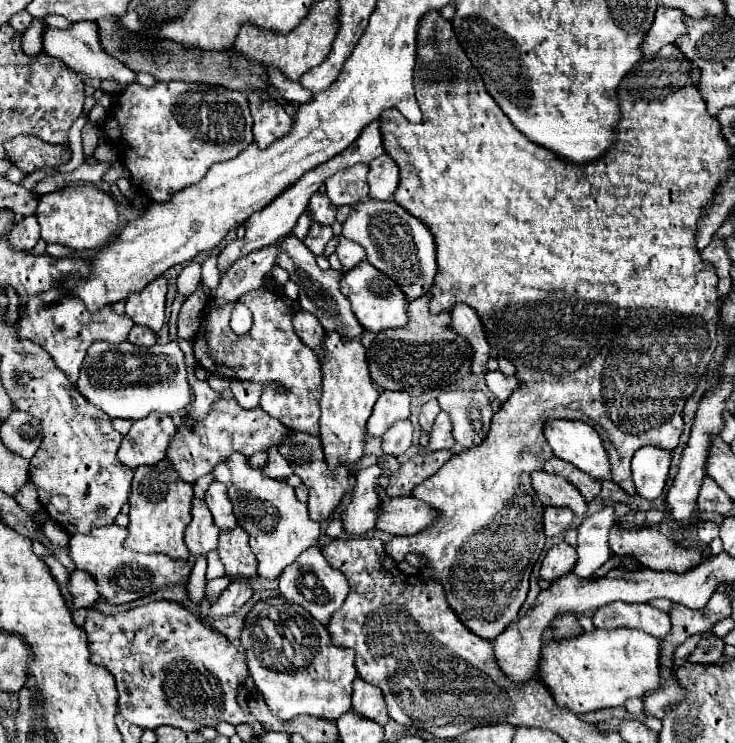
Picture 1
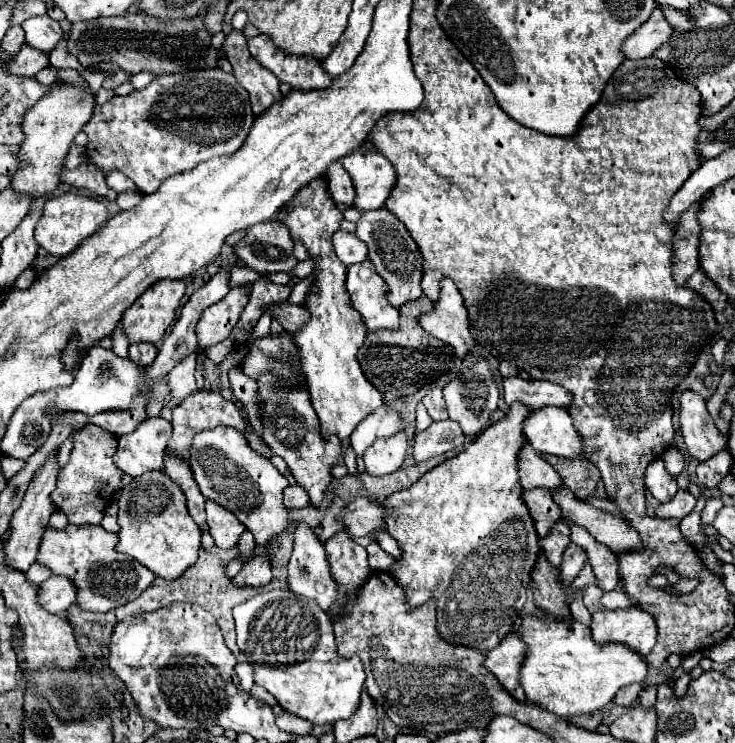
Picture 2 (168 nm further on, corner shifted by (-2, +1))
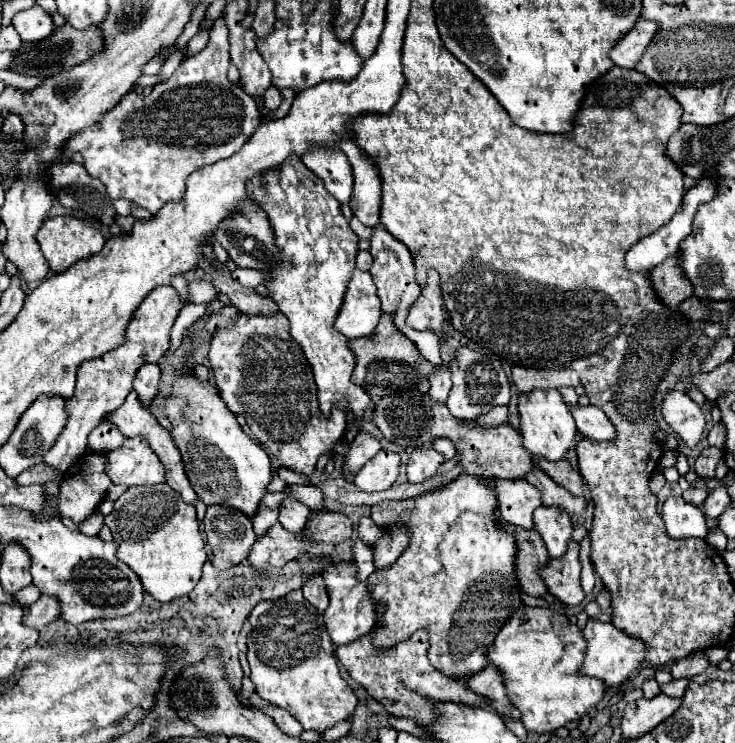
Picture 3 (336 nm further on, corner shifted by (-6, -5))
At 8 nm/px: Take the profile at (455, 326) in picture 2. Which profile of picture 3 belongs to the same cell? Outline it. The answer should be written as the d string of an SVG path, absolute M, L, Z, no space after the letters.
M428 270L426 286L420 290L420 296L410 306L408 316L406 316L406 324L416 330L432 328L438 336L442 336L442 328L444 328L448 314L446 314L446 308L442 306L442 292L440 292L438 282L440 282L438 272Z

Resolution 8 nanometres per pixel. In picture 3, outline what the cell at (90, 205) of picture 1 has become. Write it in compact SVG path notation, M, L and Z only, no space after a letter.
M52 216L52 218L44 220L42 228L36 234L36 242L38 242L42 254L46 256L50 270L60 274L60 272L66 272L78 260L86 260L86 258L98 254L106 240L104 240L100 228L96 228L92 222L86 222L86 220L80 220L74 216Z

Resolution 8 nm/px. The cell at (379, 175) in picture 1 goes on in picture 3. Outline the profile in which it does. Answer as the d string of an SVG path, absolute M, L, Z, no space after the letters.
M340 140L340 150L348 156L354 170L350 208L362 224L376 228L380 224L380 176L372 160L360 152L354 140Z

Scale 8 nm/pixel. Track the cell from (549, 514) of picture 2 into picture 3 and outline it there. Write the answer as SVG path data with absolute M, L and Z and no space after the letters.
M496 478L494 488L502 518L522 528L534 528L532 512L542 506L540 492L536 492L536 488L532 488L532 484L528 484L526 480Z

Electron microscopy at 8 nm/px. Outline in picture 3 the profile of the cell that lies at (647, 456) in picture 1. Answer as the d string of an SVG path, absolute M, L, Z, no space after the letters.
M670 496L662 508L666 534L674 540L682 538L705 539L708 534L706 516L698 506L684 502L682 496Z

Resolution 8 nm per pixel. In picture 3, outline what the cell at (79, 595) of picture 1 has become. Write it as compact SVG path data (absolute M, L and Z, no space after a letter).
M40 596L32 606L24 610L24 624L34 630L44 630L60 614L60 606L50 596Z

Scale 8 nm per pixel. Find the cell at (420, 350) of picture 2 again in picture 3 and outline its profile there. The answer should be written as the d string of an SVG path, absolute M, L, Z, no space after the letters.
M382 316L380 324L370 338L348 340L348 348L356 356L356 366L352 372L354 384L360 384L372 398L384 396L384 392L404 392L404 388L416 388L418 378L428 378L432 366L420 356L416 346L394 326L392 316Z

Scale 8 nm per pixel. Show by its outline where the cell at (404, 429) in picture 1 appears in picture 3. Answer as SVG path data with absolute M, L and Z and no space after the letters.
M380 450L372 460L368 460L368 464L364 464L364 468L356 474L354 484L362 490L362 492L380 492L380 490L388 490L396 478L398 478L398 470L400 470L400 456L394 452L386 452Z

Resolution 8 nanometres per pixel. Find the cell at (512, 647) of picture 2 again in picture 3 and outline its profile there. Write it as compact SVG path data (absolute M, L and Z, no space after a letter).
M486 666L484 670L476 672L476 676L468 678L468 688L484 698L490 700L490 708L506 718L512 720L520 720L520 712L516 712L516 708L512 708L512 704L508 704L508 696L504 692L504 684L500 684L500 674L492 668Z

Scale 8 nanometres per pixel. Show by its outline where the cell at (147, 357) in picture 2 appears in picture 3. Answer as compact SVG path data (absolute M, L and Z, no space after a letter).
M144 364L144 368L140 368L140 372L136 374L134 380L134 390L138 392L138 398L144 406L148 406L156 394L158 394L158 380L160 380L160 368L158 364Z

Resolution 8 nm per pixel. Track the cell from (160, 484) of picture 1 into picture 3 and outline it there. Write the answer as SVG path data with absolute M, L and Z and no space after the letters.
M168 484L128 488L114 502L104 524L112 530L114 542L118 544L118 558L136 572L144 592L152 598L170 602L194 590L208 556L200 536L196 508L186 504L176 490L168 488Z

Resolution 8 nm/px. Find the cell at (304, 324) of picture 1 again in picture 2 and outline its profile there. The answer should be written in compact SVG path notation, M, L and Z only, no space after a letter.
M282 304L272 310L272 316L280 320L284 330L288 332L298 332L308 320L310 312L304 306L294 306L294 304Z

